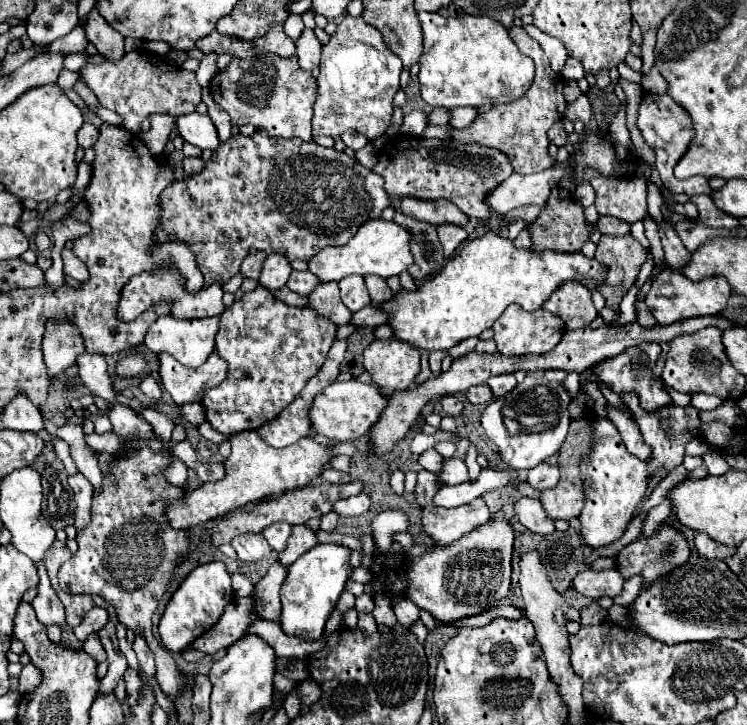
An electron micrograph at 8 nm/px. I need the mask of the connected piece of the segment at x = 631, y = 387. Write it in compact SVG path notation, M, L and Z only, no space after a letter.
M641 343L635 347L629 347L627 351L605 359L601 363L597 363L591 373L595 375L595 379L603 385L607 385L611 391L615 391L617 395L625 395L625 393L635 393L639 395L639 405L643 405L647 411L657 411L659 407L667 407L667 403L673 403L665 383L661 379L653 377L653 367L655 361L661 353L661 347L657 343Z

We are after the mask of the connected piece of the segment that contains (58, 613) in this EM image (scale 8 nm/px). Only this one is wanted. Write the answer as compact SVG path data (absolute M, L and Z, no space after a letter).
M37 563L37 569L39 569L39 587L37 587L37 597L33 599L33 609L35 609L35 615L37 619L49 627L49 625L57 625L61 629L67 627L67 621L65 621L65 609L57 597L57 593L53 591L51 583L49 583L49 577L47 577L47 571L45 571L45 565L43 563Z

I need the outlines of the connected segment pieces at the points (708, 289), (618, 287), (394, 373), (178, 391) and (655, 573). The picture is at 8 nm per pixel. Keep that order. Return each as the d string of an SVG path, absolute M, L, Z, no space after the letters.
M663 269L655 277L651 291L645 297L645 303L647 303L651 315L657 319L659 325L669 325L669 323L689 319L689 317L719 315L725 309L729 295L731 295L731 287L729 287L725 277L707 277L707 279L695 283L681 273L675 273L671 269Z
M601 235L595 257L609 267L607 283L599 289L609 307L619 307L623 295L633 287L637 273L647 259L645 255L645 247L633 235L623 235L623 239Z
M375 339L365 351L363 351L363 367L369 371L373 383L387 391L397 389L409 389L415 383L415 377L419 375L419 349L411 347L409 343L403 343L399 339Z
M161 353L159 361L161 361L159 375L163 379L163 387L177 405L201 401L205 389L219 385L227 375L227 363L217 353L213 353L197 369L183 367L167 353Z
M661 523L661 527L655 531L655 535L651 535L651 537L641 535L635 541L631 541L627 547L621 549L621 553L617 555L617 571L623 575L623 579L641 575L643 585L647 587L647 583L653 583L655 579L669 575L673 569L681 567L681 563L687 563L689 557L691 557L691 547L689 547L689 541L685 539L685 535L681 531L677 531L673 525Z

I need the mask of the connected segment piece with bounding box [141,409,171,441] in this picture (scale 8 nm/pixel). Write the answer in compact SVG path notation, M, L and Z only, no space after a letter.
M145 409L145 411L141 411L141 415L153 425L153 429L161 441L171 439L171 417L169 415L159 413L155 409Z

